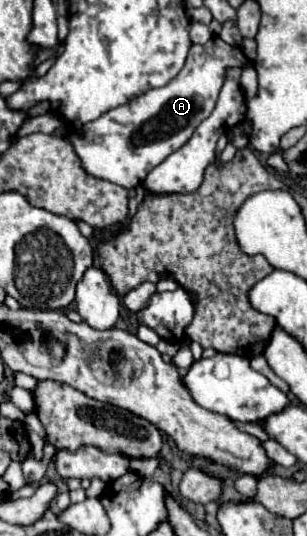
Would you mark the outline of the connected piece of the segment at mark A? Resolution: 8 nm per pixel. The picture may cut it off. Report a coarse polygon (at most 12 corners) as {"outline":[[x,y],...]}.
{"outline":[[218,37],[168,85],[68,133],[88,175],[134,189],[212,113]]}

